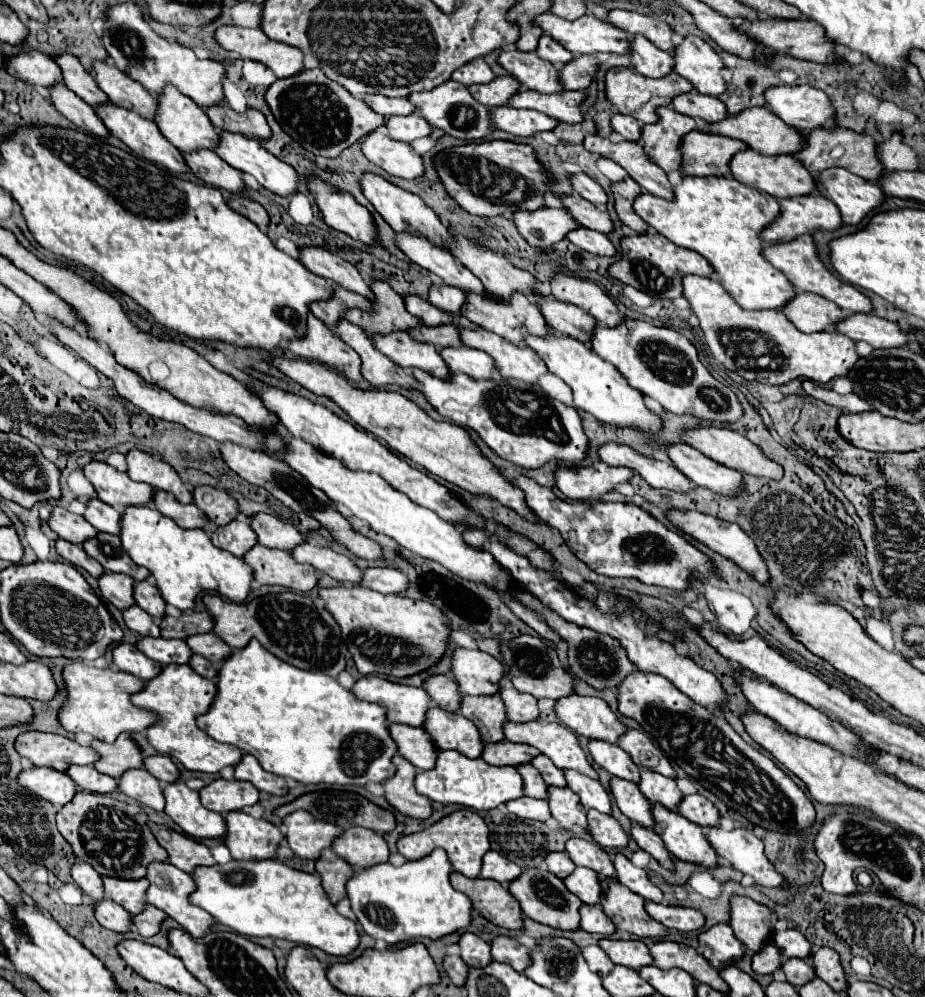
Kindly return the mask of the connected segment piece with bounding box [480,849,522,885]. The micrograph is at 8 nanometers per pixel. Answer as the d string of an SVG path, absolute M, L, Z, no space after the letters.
M490 849L490 851L484 855L480 877L488 877L488 879L494 879L494 881L506 885L506 883L510 883L512 879L516 879L520 873L522 873L522 869L520 869L516 863L508 861L506 857L502 857L500 853L496 853L496 851Z

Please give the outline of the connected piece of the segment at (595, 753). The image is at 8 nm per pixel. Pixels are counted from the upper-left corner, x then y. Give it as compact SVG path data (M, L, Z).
M590 739L588 749L590 749L592 759L600 767L604 767L610 775L616 775L616 777L622 777L622 779L628 779L628 781L634 781L634 783L640 779L636 763L618 745L612 745L612 743L600 741L600 739Z

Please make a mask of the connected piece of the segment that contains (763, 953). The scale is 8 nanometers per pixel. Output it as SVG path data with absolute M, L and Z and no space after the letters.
M766 943L758 953L752 957L752 969L756 973L772 973L780 967L780 951L772 945Z

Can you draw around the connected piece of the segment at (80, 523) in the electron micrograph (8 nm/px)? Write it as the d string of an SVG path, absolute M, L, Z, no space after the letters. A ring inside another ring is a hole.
M52 507L48 525L58 537L76 545L84 543L88 537L92 537L92 533L96 533L96 529L88 521L84 521L82 515L74 515L64 507Z

